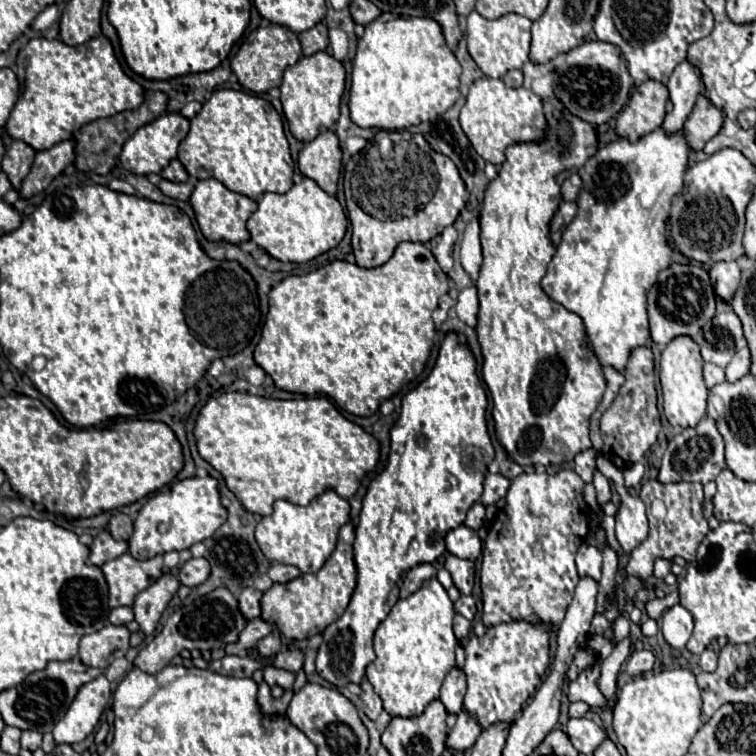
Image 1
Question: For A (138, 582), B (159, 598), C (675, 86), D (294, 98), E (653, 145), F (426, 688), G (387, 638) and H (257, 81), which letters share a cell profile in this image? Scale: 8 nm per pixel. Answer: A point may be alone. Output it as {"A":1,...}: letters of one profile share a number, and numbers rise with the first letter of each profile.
{"A":1,"B":2,"C":3,"D":4,"E":5,"F":6,"G":6,"H":7}

